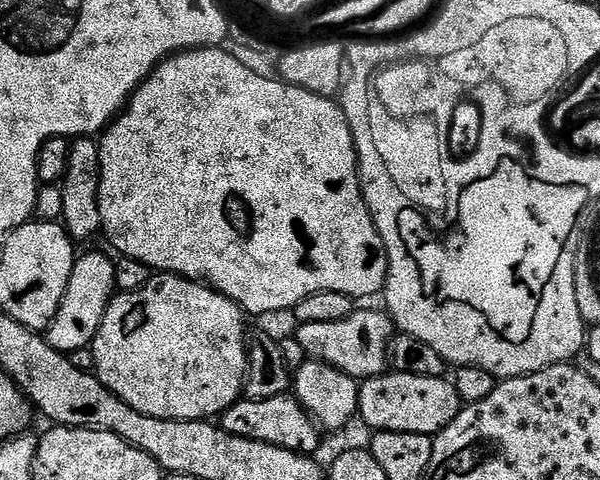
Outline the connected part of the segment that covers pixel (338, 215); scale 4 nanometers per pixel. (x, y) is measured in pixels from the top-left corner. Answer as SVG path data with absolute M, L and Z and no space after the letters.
M198 48L196 50L182 50L179 54L170 54L164 62L161 62L149 74L148 78L137 87L133 97L129 99L124 110L117 115L115 121L100 135L98 158L101 161L100 178L98 180L98 210L101 213L103 234L109 237L109 242L118 251L118 255L139 260L144 266L153 272L177 274L180 278L192 278L217 293L227 296L246 315L252 314L277 314L280 310L291 312L307 296L315 296L319 292L339 292L343 296L354 300L369 298L372 294L380 295L385 289L385 277L389 275L389 261L383 240L373 223L371 212L365 203L365 197L361 194L361 179L357 177L357 149L353 144L353 133L347 124L345 114L340 105L333 98L325 98L322 94L316 94L310 90L304 90L298 86L292 86L289 82L278 80L276 77L268 78L265 74L256 74L249 66L244 66L233 54L228 54L225 48Z

